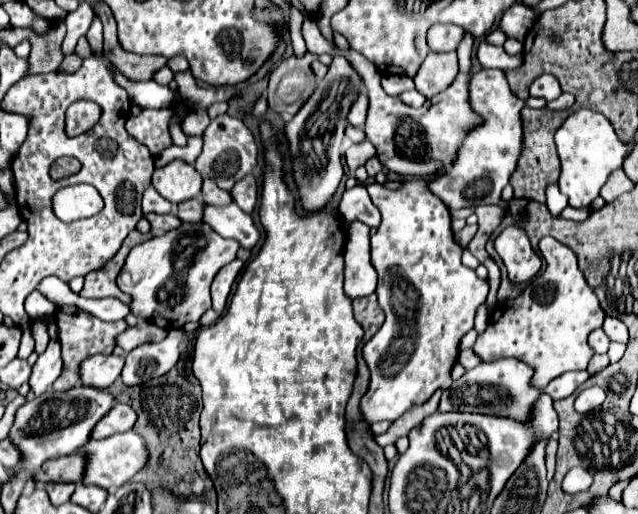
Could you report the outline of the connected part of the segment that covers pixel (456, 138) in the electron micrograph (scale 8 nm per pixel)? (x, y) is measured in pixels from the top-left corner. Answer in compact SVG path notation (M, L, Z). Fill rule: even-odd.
M306 18L301 26L301 33L305 40L307 50L316 55L329 54L333 58L336 55L344 55L352 67L360 73L368 97L370 97L370 107L368 107L368 117L366 117L366 139L376 147L376 157L380 163L388 169L394 171L402 177L426 177L432 171L436 171L442 163L452 163L456 149L460 141L466 137L468 129L476 127L480 123L480 117L470 109L468 105L468 71L470 71L470 55L472 55L472 43L474 37L470 33L464 33L464 41L460 41L456 53L460 61L460 73L456 81L440 95L432 97L428 103L424 103L420 109L408 107L400 97L390 97L384 93L380 87L382 75L378 73L376 67L372 67L370 61L366 61L360 53L356 51L340 51L338 47L325 39L314 20Z

